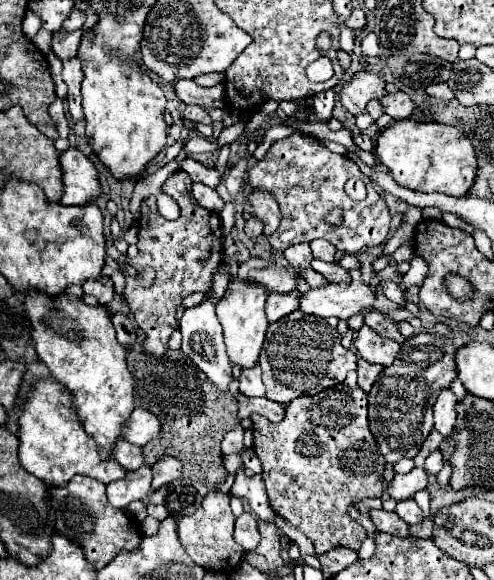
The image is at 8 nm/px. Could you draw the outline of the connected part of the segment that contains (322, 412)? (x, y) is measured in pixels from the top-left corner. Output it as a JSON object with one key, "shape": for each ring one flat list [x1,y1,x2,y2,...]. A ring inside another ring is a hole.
{"shape":[[340,385,340,389,326,389,324,393,292,401,286,405,286,417,280,423,270,423,258,413,250,415,254,423,254,451,264,467,262,477,270,507,276,515,298,527,314,543,316,553,328,553,336,547,350,547,354,551,360,549,366,539,366,529,350,519,348,505,382,495,386,459,378,451,378,443,370,433,366,403,368,395,364,395,360,387,348,389,346,385]]}

